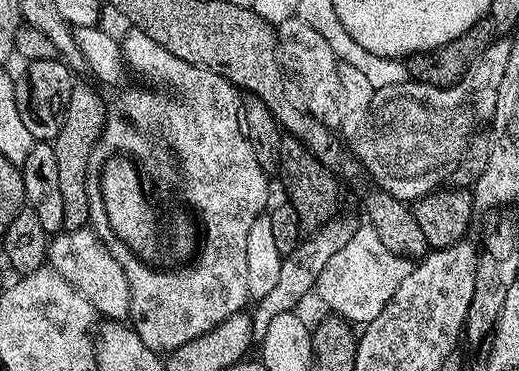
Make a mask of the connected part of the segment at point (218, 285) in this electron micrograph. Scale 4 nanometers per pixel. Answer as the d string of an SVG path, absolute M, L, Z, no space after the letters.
M130 27L128 31L126 36L120 37L121 53L125 56L126 65L157 84L166 84L167 87L174 88L179 94L177 96L183 98L184 103L193 109L189 116L181 116L181 120L177 120L177 125L171 132L175 152L183 158L188 171L196 177L192 195L204 209L209 231L201 238L203 248L195 264L190 267L183 266L178 272L161 273L141 261L144 259L138 253L130 252L129 247L113 233L101 188L92 184L87 186L87 194L93 201L88 227L96 232L97 237L107 246L107 250L111 250L111 254L127 274L131 290L128 323L133 332L139 334L139 338L143 338L143 346L147 346L152 352L168 354L179 346L185 346L187 342L207 334L215 326L231 318L231 314L242 311L246 307L245 303L250 303L251 297L247 290L247 230L251 230L251 222L255 222L255 218L259 218L266 211L270 177L263 170L263 166L259 166L255 154L251 154L251 146L245 140L241 129L241 100L238 89L225 77L211 70L200 68L191 62L183 62L183 58L175 58L171 50L163 50L163 46L155 42L155 38L147 38L147 34L143 34L139 29Z

